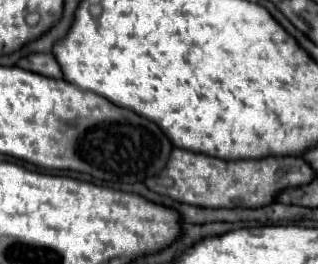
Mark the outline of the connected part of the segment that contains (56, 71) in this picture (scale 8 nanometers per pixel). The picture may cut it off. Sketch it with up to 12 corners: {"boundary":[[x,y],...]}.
{"boundary":[[51,53],[21,57],[17,67],[61,79]]}

